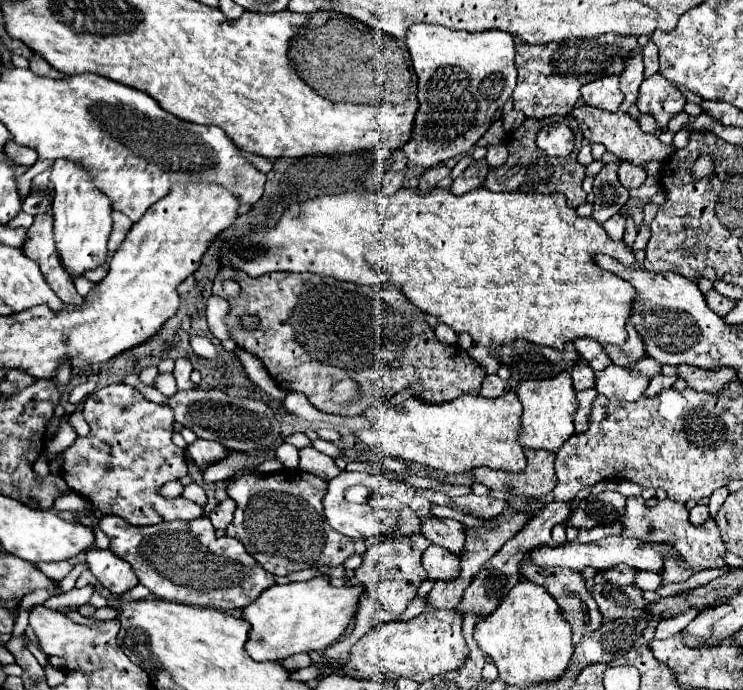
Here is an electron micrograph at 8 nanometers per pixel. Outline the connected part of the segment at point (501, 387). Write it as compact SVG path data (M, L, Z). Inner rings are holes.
M486 375L484 383L482 383L482 389L480 389L480 395L494 399L494 397L506 395L510 389L512 389L510 383L504 381L504 379L500 379L498 375Z

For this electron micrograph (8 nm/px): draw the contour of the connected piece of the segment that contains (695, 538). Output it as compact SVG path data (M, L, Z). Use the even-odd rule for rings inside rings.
M628 497L626 505L626 515L622 517L624 531L622 535L626 537L636 537L642 541L656 541L656 543L672 543L676 547L676 553L684 561L676 561L672 557L666 557L664 561L664 571L662 571L662 583L682 583L686 581L692 573L698 573L702 569L712 569L712 567L726 567L722 561L722 555L726 553L726 547L720 539L720 529L716 527L714 519L708 519L704 525L694 527L688 521L688 509L682 503L666 499L664 503L660 501L656 507L648 509L644 505L642 497Z

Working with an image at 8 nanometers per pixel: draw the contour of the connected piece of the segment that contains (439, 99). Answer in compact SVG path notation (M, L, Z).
M416 23L408 29L406 45L412 55L414 71L418 73L418 99L420 111L416 113L412 139L402 147L404 155L412 165L422 169L436 167L440 163L448 163L450 159L458 159L462 153L468 153L476 141L488 131L488 127L500 119L504 103L512 97L516 87L516 67L514 67L514 37L504 31L454 31L442 25L426 25Z

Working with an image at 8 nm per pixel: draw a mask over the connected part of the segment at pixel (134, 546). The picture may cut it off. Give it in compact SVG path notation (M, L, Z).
M104 515L98 523L98 527L110 537L110 551L116 553L120 559L128 561L132 569L136 571L138 581L148 587L156 597L176 603L186 603L194 607L214 607L214 609L242 609L254 603L258 595L274 585L274 575L264 571L252 555L246 553L244 545L232 537L216 537L214 527L208 517L200 517L194 521L172 521L172 523L160 523L150 527L134 527L126 523L124 519L118 519L118 515Z

